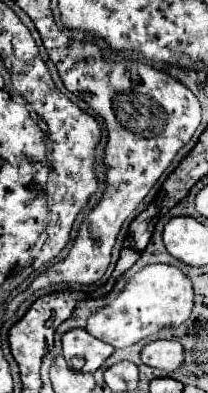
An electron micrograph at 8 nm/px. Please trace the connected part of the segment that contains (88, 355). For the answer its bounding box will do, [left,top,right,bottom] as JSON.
[63,329,113,373]

